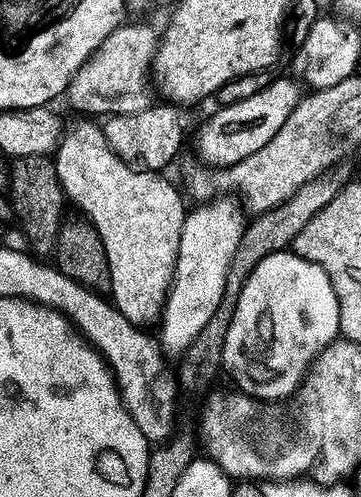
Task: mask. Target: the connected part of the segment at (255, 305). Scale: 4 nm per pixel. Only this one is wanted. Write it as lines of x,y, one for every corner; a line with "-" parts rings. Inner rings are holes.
288,249
278,250
255,266
237,296
227,338
224,339
222,367
249,398
261,402
288,399
303,383
318,354
338,337
339,324
338,298
321,264
303,259

